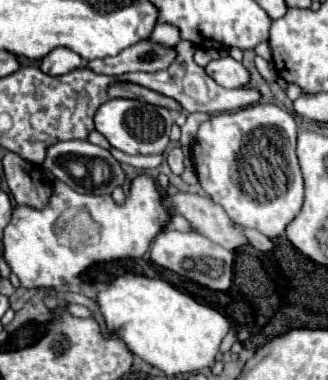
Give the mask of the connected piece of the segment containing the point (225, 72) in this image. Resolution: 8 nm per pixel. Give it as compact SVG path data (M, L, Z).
M231 56L211 60L203 70L223 88L241 88L249 84L249 72Z

